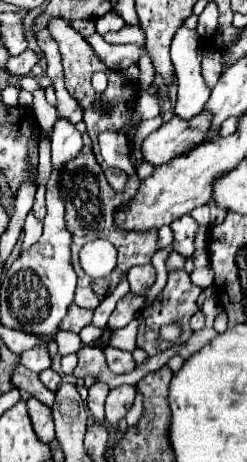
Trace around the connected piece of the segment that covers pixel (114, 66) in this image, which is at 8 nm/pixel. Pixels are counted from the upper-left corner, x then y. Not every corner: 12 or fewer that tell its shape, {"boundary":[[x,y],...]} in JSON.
{"boundary":[[100,34],[88,44],[108,70],[118,72],[138,62],[142,50],[136,44],[114,46]]}

